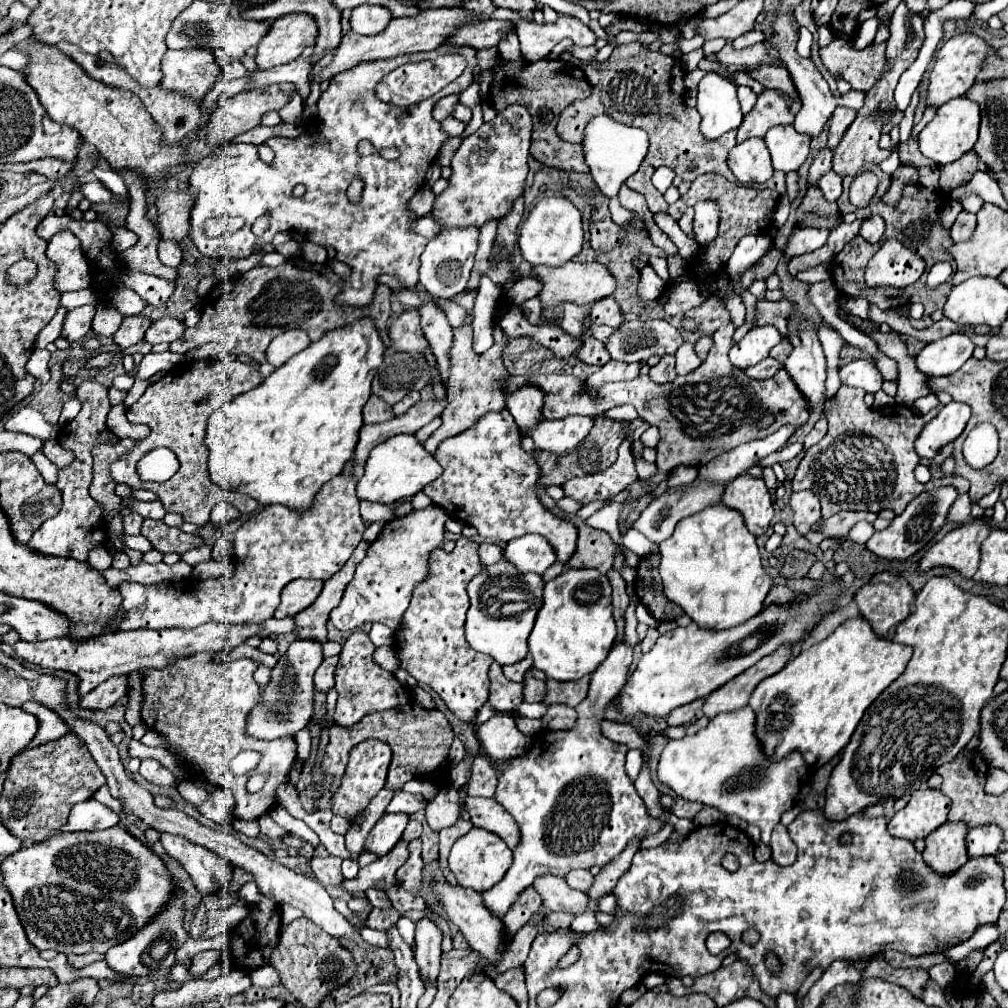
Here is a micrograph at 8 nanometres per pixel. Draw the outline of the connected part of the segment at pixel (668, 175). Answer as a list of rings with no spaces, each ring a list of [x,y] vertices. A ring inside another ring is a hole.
[[[659,167],[659,169],[653,173],[651,181],[653,181],[653,185],[655,185],[661,193],[665,193],[667,187],[671,185],[673,177],[675,177],[675,171],[673,171],[673,169],[669,169],[669,167]]]

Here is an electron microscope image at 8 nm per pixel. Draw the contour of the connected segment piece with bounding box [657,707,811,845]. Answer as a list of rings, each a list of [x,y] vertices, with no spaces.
[[[751,707],[721,713],[699,733],[669,741],[661,753],[657,775],[679,797],[701,801],[725,815],[737,815],[749,825],[757,825],[765,845],[769,845],[771,831],[781,815],[799,803],[801,793],[811,787],[811,767],[803,763],[803,755],[797,751],[781,761],[767,759],[755,735],[755,713]]]

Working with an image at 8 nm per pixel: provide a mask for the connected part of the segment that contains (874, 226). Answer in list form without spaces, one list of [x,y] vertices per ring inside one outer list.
[[[872,216],[861,225],[861,231],[859,231],[859,235],[865,239],[865,241],[869,241],[869,243],[877,243],[877,241],[881,241],[881,237],[883,237],[885,231],[885,222],[880,216]]]

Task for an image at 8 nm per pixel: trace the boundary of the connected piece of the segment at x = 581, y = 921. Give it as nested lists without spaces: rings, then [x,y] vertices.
[[[593,907],[585,915],[575,917],[575,921],[572,921],[570,927],[574,931],[579,931],[579,933],[591,933],[591,931],[595,931],[599,925],[597,925],[597,921],[593,923]]]

